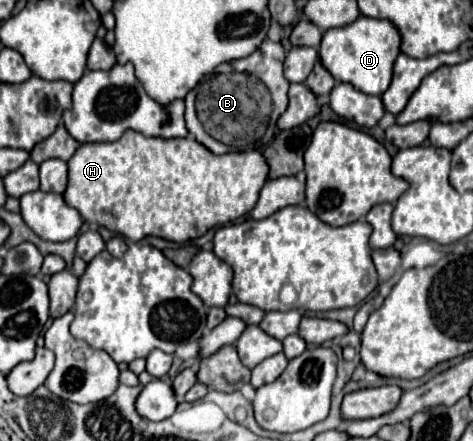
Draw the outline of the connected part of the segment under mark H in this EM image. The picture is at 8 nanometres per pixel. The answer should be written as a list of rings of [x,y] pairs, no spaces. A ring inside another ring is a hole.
[[[126,130],[116,142],[82,144],[68,160],[68,188],[64,200],[76,208],[86,222],[106,226],[120,236],[138,242],[144,236],[160,236],[172,242],[188,242],[200,238],[210,228],[238,220],[248,214],[260,196],[260,188],[268,180],[268,162],[260,150],[230,152],[216,156],[192,136],[186,138],[148,138],[136,130]]]

